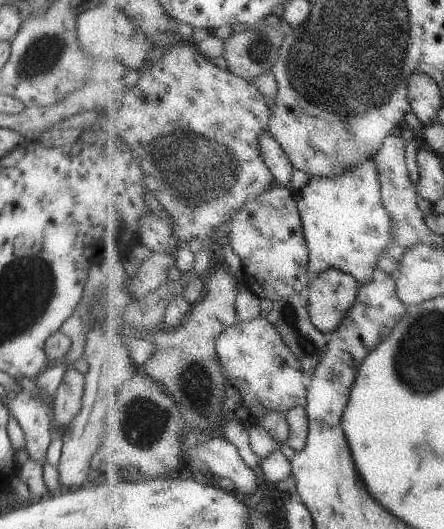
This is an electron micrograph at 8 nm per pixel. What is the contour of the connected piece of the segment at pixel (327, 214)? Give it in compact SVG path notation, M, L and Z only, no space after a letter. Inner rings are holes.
M378 154L342 176L312 175L304 188L294 190L311 250L310 274L314 280L332 268L353 274L362 285L379 276L378 262L394 244L396 222L383 199L376 158Z

